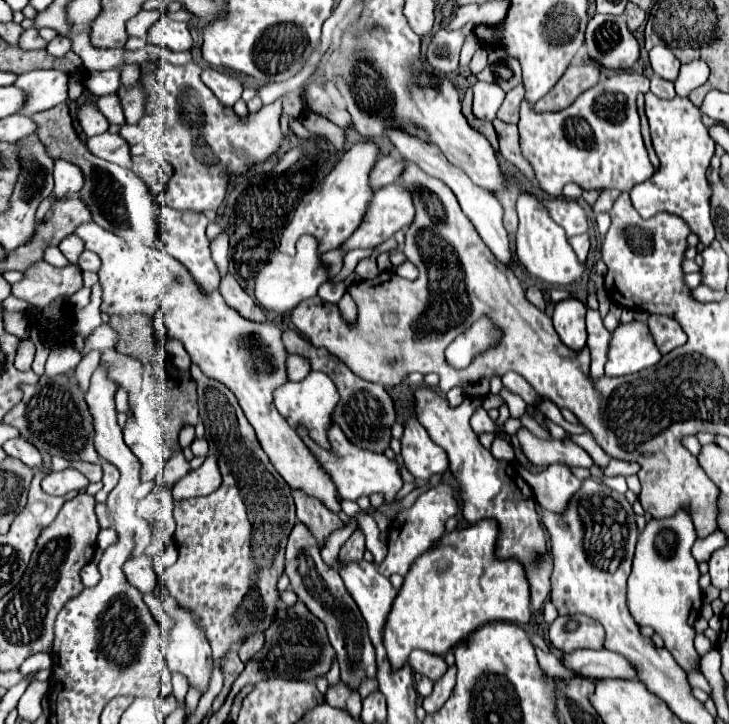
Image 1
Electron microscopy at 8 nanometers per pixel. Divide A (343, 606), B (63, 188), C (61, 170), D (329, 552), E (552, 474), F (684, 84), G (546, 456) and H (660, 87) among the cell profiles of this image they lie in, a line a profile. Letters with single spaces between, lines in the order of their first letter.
A
B C
D
E
F
G
H

